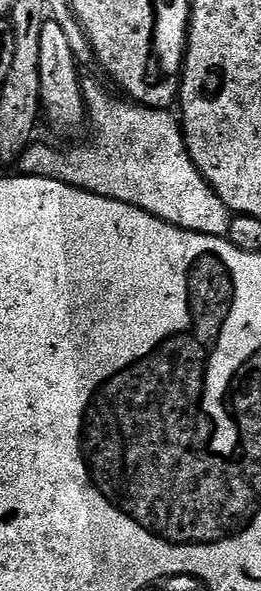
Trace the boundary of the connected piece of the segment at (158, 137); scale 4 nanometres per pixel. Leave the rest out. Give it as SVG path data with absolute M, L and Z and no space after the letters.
M103 99L95 111L95 143L88 147L75 147L72 151L54 151L40 141L31 144L17 162L22 174L33 177L45 177L49 181L61 181L70 187L100 195L106 199L116 199L128 203L130 207L139 207L148 211L157 219L173 224L193 233L217 235L225 237L229 233L229 225L233 213L217 197L217 193L205 181L205 177L197 169L187 151L187 143L183 139L183 129L178 118L175 119L167 109L145 107L134 101L123 99Z

